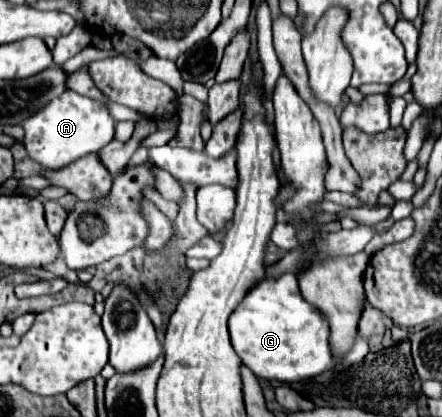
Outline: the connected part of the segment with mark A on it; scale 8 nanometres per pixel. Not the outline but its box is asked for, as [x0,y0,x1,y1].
[21,90,115,170]

